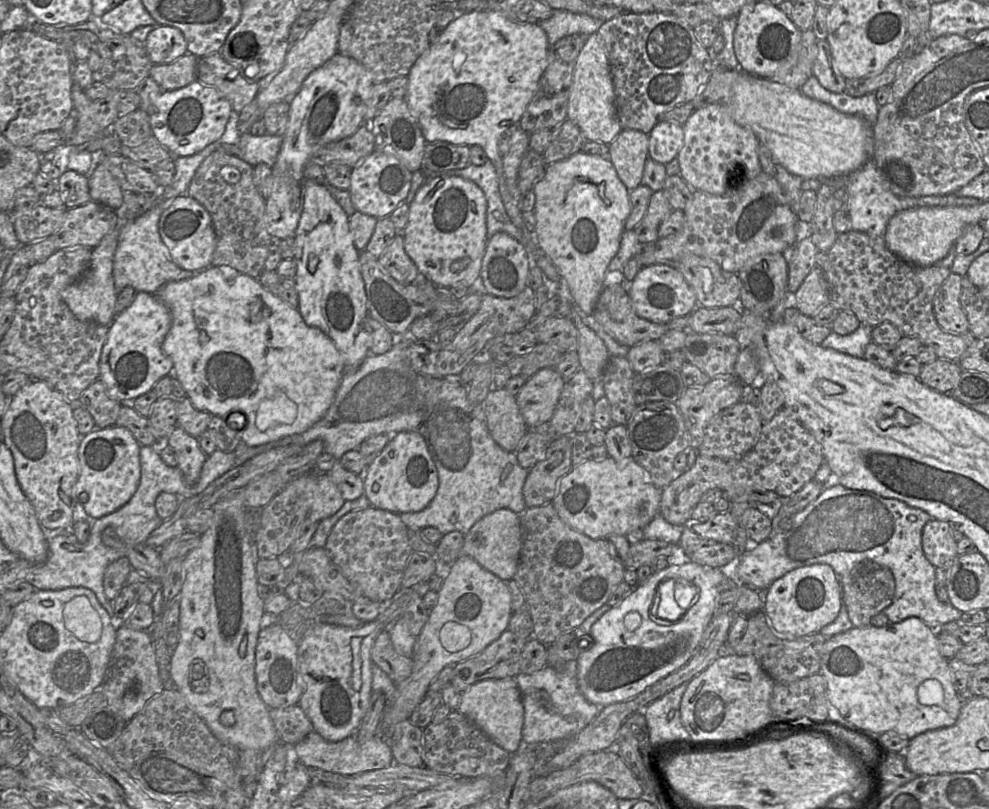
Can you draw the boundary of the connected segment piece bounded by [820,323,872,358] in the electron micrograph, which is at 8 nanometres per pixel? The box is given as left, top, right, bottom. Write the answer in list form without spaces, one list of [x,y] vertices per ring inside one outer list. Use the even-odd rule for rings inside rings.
[[[861,323],[857,330],[848,335],[832,331],[820,345],[856,358],[864,358],[866,346],[872,342],[871,332],[871,326]]]

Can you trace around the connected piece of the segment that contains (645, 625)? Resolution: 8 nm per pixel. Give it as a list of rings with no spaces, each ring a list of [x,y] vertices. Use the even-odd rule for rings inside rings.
[[[687,561],[683,564],[671,564],[665,569],[654,572],[650,578],[642,585],[638,585],[638,587],[633,587],[633,591],[618,605],[612,607],[610,610],[608,610],[602,617],[600,617],[592,626],[590,635],[592,639],[594,640],[593,645],[588,648],[586,651],[583,651],[579,658],[578,658],[578,685],[585,696],[585,698],[600,706],[604,707],[609,704],[617,703],[617,702],[623,702],[627,701],[631,698],[636,697],[637,695],[641,694],[643,691],[645,691],[648,687],[652,686],[659,680],[665,678],[669,674],[673,673],[680,667],[684,666],[690,658],[693,656],[698,644],[701,641],[701,638],[703,636],[703,633],[705,629],[707,628],[708,624],[714,617],[714,609],[715,605],[717,604],[718,597],[720,593],[725,589],[725,587],[728,587],[729,584],[742,584],[741,582],[730,582],[730,580],[722,573],[722,571],[718,568],[712,568],[709,566],[701,566],[697,563],[694,563],[692,561]],[[666,580],[674,580],[675,585],[694,585],[697,589],[697,594],[695,599],[691,602],[688,609],[684,612],[684,615],[682,618],[675,622],[670,622],[668,620],[663,620],[655,617],[653,615],[653,611],[655,608],[655,599],[657,596],[657,591],[660,587],[660,585],[665,582]]]

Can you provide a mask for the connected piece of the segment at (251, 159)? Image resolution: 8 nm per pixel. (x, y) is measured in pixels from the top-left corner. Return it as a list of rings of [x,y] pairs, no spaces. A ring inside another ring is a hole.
[[[244,133],[234,146],[234,155],[253,167],[264,163],[272,167],[282,145],[283,136],[254,136]]]

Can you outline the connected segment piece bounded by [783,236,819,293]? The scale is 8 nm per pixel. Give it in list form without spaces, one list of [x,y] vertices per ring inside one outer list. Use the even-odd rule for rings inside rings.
[[[808,236],[783,252],[788,265],[787,289],[789,292],[795,293],[816,266],[818,251],[811,237]]]

